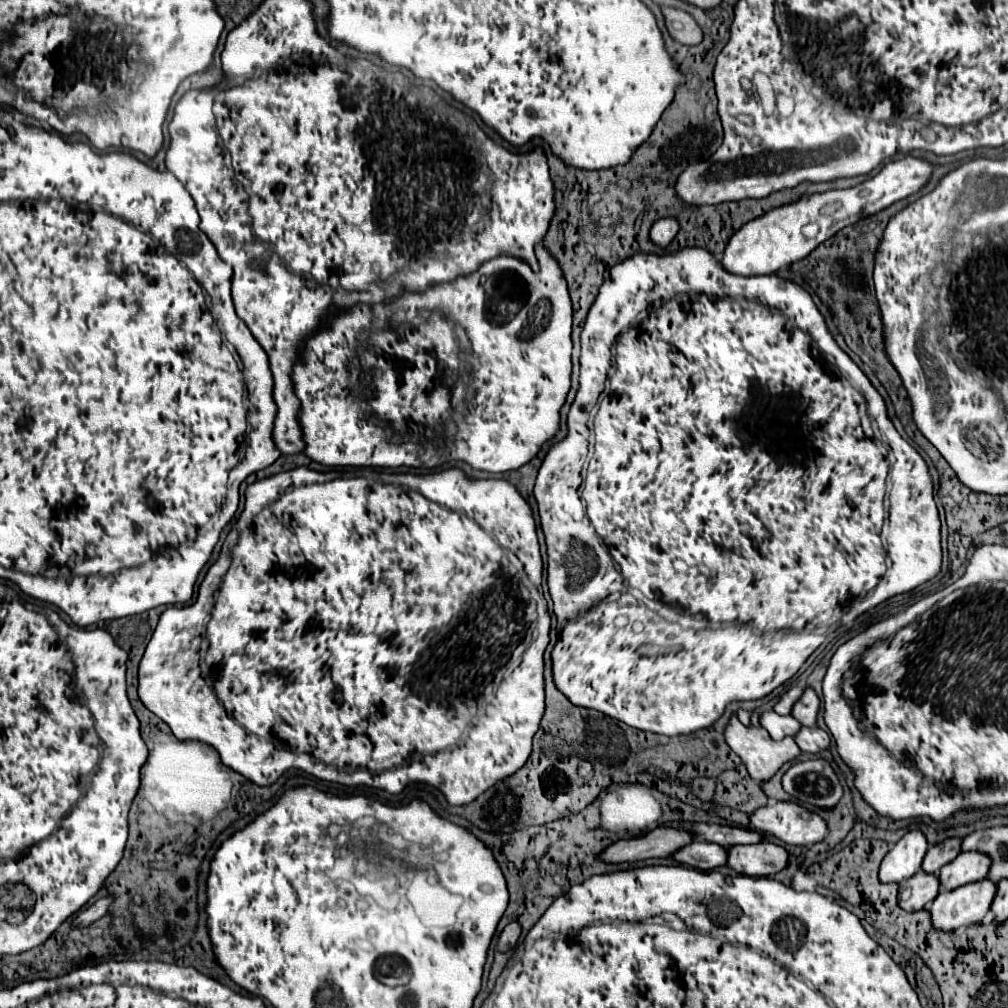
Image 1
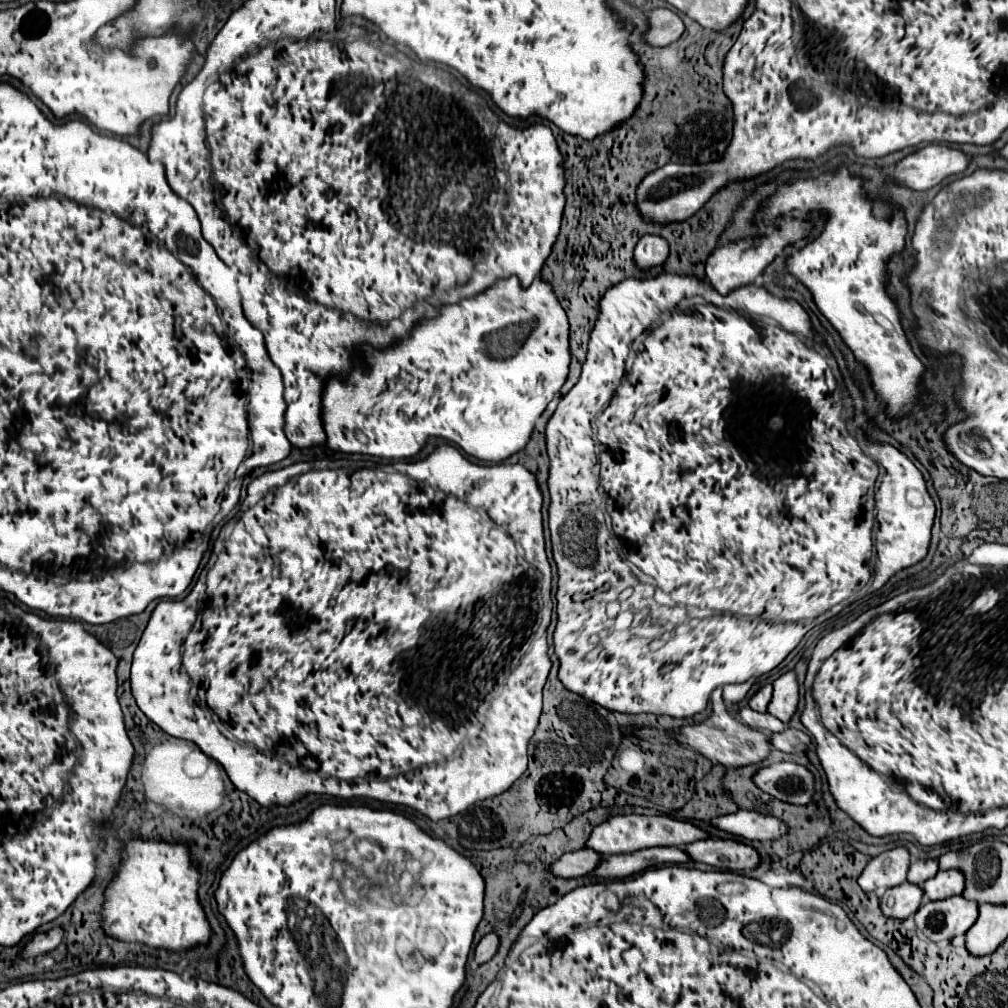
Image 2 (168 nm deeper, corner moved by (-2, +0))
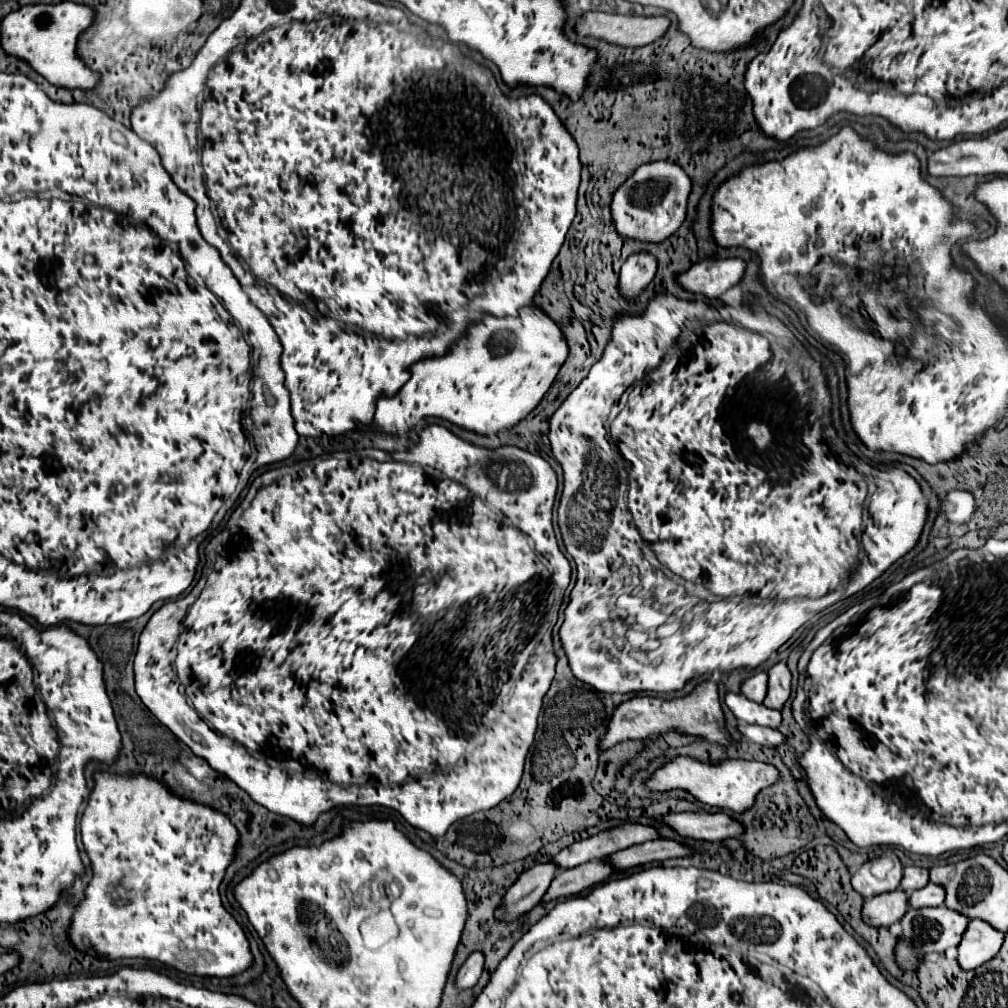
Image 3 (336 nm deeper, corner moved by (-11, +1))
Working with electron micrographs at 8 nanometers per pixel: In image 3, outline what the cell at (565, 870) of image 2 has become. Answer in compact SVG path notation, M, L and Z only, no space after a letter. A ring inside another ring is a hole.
M547 861L547 863L539 863L531 867L529 871L521 873L515 885L509 887L505 901L501 905L501 913L497 913L497 917L501 917L503 921L511 921L531 911L543 899L551 881L555 879L559 871L561 869L555 863Z

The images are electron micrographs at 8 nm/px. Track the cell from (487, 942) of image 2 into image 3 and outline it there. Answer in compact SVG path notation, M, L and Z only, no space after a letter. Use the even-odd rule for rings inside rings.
M481 951L471 953L469 959L463 963L463 967L457 973L457 987L459 989L473 987L479 981L483 969L485 969L485 955Z

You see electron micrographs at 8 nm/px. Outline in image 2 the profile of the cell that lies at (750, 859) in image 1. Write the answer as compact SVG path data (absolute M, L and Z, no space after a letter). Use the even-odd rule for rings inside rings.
M700 840L684 846L684 852L694 862L704 862L720 870L734 870L734 872L748 872L758 864L758 852L750 846L744 846L736 840Z

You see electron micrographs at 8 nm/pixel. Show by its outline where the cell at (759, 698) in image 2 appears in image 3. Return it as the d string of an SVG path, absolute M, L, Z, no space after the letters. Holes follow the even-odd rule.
M757 671L755 675L751 675L743 685L741 691L747 699L755 701L755 703L763 703L765 695L767 695L767 673Z

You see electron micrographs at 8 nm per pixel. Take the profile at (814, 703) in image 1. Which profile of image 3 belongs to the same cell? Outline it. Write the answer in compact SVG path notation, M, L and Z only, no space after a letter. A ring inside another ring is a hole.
M787 663L773 665L767 671L767 675L769 675L769 691L767 691L767 697L765 697L763 705L781 711L783 705L787 703L787 699L791 697L791 679L793 679L793 675L791 675Z

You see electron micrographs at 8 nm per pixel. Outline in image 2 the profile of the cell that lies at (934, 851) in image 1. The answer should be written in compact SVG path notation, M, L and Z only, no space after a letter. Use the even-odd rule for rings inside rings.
M918 860L918 862L914 862L914 864L910 866L906 882L912 882L912 884L922 886L928 878L936 876L936 872L938 872L936 860Z

